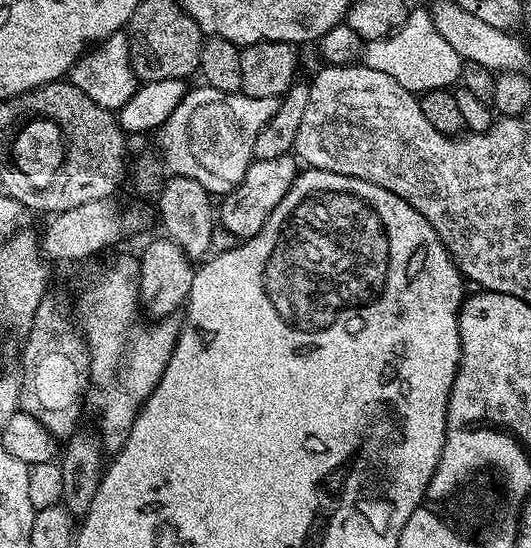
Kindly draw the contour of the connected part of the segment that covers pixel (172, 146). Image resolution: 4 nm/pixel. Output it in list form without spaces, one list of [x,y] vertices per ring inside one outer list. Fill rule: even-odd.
[[[203,83],[197,84],[197,89],[189,88],[178,107],[174,107],[174,115],[166,119],[166,123],[158,130],[160,149],[164,152],[163,164],[172,168],[171,172],[177,177],[189,177],[206,187],[206,191],[213,195],[227,195],[234,186],[246,175],[248,166],[254,160],[254,139],[258,139],[258,131],[270,123],[274,111],[278,111],[280,98],[247,97],[242,92],[227,93],[218,91],[214,87]]]

